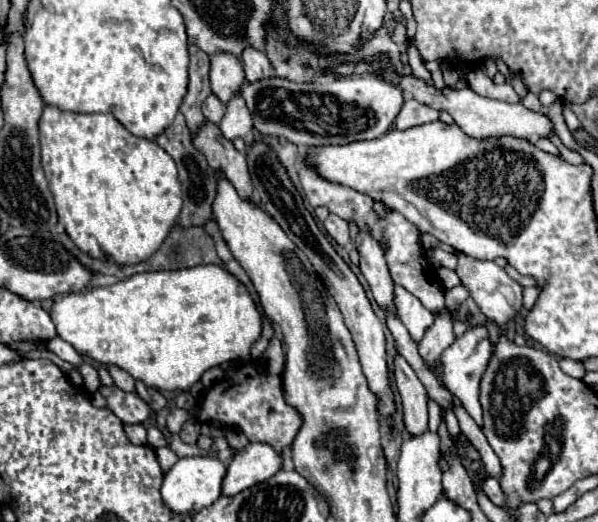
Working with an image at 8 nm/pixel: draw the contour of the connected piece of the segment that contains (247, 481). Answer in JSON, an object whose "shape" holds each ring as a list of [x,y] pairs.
{"shape":[[[260,442],[248,444],[244,450],[238,450],[238,452],[234,454],[234,458],[230,460],[228,470],[226,470],[226,476],[224,476],[224,480],[222,480],[222,494],[224,494],[224,496],[236,496],[238,492],[242,492],[242,490],[246,490],[246,488],[250,488],[250,486],[260,484],[260,482],[272,478],[272,476],[280,470],[280,466],[282,466],[280,454],[278,454],[272,446],[260,444]]]}

